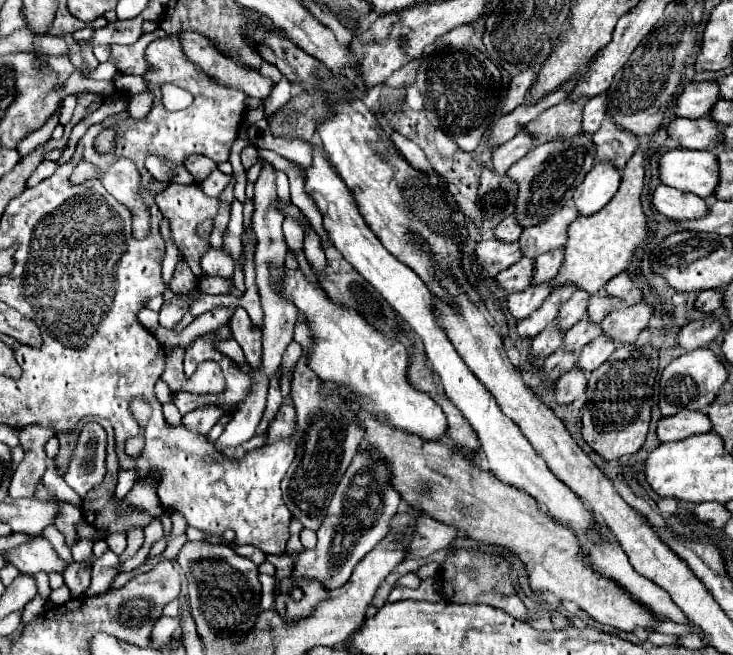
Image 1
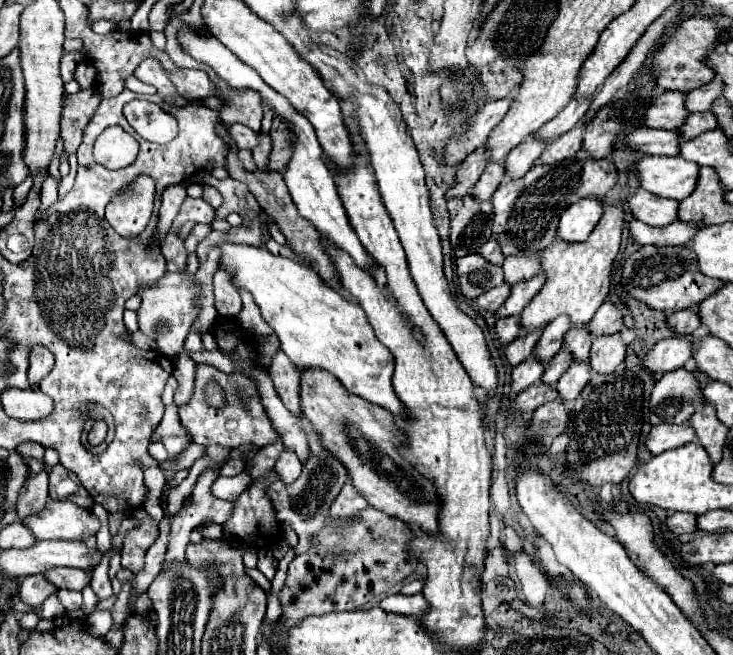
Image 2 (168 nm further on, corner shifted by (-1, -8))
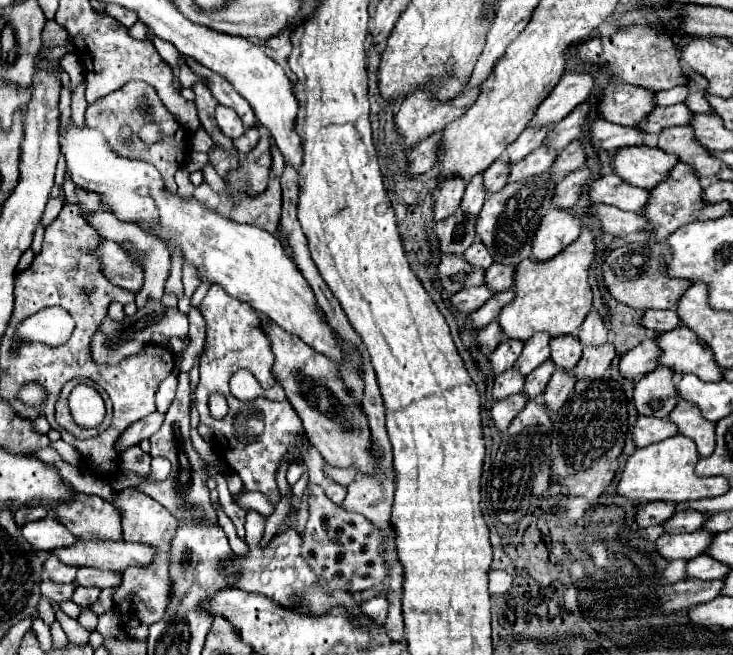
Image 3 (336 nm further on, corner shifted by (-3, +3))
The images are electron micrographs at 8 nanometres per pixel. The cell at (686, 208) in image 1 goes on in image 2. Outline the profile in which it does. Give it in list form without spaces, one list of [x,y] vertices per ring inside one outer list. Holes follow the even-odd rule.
[[[639,189],[631,195],[631,211],[633,217],[653,225],[653,227],[665,227],[677,221],[679,201],[675,199],[663,199],[659,195],[653,195],[645,189]]]

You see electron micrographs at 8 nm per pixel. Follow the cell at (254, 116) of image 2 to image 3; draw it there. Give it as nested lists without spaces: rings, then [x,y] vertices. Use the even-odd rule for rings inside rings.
[[[179,60],[179,64],[181,64],[181,74],[179,74],[181,88],[191,88],[193,82],[203,82],[203,80],[199,80],[199,76],[195,76],[195,74],[187,68],[187,64],[183,64],[183,60]]]

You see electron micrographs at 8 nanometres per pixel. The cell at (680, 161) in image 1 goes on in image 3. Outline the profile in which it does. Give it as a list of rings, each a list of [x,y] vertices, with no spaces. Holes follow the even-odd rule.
[[[625,146],[613,154],[613,172],[627,184],[637,188],[653,188],[675,166],[677,156],[659,152],[651,146]]]

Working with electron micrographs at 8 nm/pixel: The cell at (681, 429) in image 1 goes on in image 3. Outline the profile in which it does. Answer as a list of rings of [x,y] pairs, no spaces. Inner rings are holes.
[[[639,416],[633,424],[633,442],[635,446],[649,446],[653,442],[661,442],[665,438],[675,436],[675,428],[671,428],[667,418],[647,418]]]

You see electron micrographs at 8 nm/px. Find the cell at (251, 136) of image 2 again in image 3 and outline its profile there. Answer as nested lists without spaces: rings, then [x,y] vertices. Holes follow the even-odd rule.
[[[219,104],[219,106],[215,108],[215,120],[217,120],[221,132],[223,132],[225,136],[229,136],[229,138],[239,138],[239,136],[245,132],[245,126],[243,126],[243,122],[239,120],[239,116],[235,114],[235,110],[231,110],[231,108],[227,108],[227,106],[221,106],[221,104]]]

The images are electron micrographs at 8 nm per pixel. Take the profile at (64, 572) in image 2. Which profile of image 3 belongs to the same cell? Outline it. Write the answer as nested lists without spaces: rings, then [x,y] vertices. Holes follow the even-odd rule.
[[[79,568],[75,582],[81,586],[117,588],[117,586],[121,586],[123,578],[117,576],[115,572],[107,572],[107,570],[99,570],[99,568]]]

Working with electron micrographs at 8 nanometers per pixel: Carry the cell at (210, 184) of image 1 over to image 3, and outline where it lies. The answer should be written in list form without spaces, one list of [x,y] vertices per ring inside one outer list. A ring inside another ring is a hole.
[[[207,164],[207,166],[203,168],[203,176],[205,176],[207,184],[209,184],[217,194],[221,194],[221,192],[225,190],[225,182],[223,182],[223,178],[215,172],[215,168],[211,168],[211,164]]]

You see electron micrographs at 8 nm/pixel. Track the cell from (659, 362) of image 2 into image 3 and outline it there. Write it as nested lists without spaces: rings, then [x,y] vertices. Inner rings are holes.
[[[645,340],[643,344],[639,344],[639,348],[633,348],[631,352],[627,352],[621,362],[619,362],[619,372],[623,378],[637,382],[639,378],[643,378],[647,372],[651,372],[657,364],[655,364],[655,340]]]

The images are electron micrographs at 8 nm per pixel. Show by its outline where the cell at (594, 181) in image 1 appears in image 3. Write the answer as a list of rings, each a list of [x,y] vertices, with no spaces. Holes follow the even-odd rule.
[[[551,208],[539,222],[531,240],[531,260],[547,262],[581,234],[581,218],[571,210]]]

